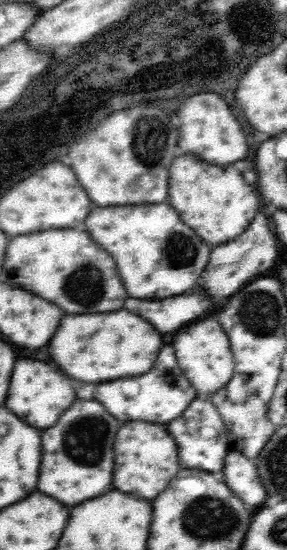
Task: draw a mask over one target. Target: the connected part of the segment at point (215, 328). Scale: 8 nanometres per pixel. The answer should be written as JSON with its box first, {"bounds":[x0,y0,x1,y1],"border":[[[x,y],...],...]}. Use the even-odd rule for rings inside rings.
{"bounds":[173,319,234,398],"border":[[[215,319],[195,323],[183,333],[185,335],[177,335],[173,341],[179,367],[193,382],[199,398],[207,398],[209,393],[213,393],[215,389],[221,389],[233,377],[234,357],[228,335],[220,322]]]}

